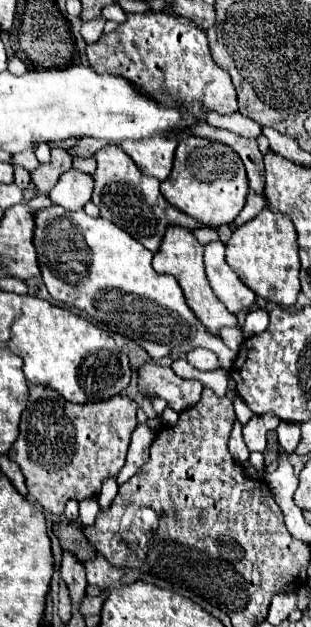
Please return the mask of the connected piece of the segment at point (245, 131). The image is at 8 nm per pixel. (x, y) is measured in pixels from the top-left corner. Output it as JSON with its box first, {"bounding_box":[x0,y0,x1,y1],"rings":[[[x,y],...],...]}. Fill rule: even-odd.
{"bounding_box":[205,110,261,136],"rings":[[[213,110],[205,112],[205,122],[211,124],[213,128],[225,128],[231,130],[235,134],[241,136],[259,136],[261,134],[261,126],[257,122],[253,122],[251,118],[243,116],[243,114],[233,114],[233,116],[223,116],[223,114],[215,114]]]}

